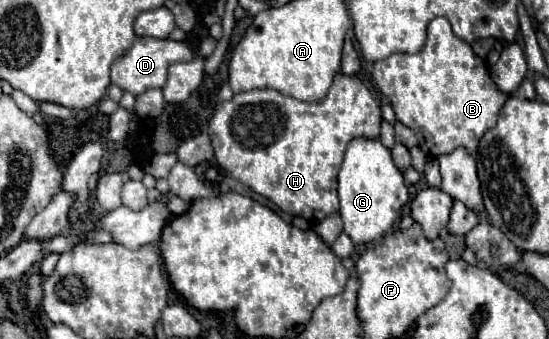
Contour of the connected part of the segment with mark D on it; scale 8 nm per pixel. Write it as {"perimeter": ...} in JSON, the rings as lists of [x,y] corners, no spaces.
{"perimeter":[[[136,37],[132,47],[124,51],[114,63],[112,63],[112,83],[118,85],[122,91],[128,91],[132,95],[140,95],[150,87],[164,87],[166,83],[166,71],[168,65],[178,61],[190,61],[194,57],[192,49],[186,43],[168,41],[168,39],[154,39],[154,37]]]}

